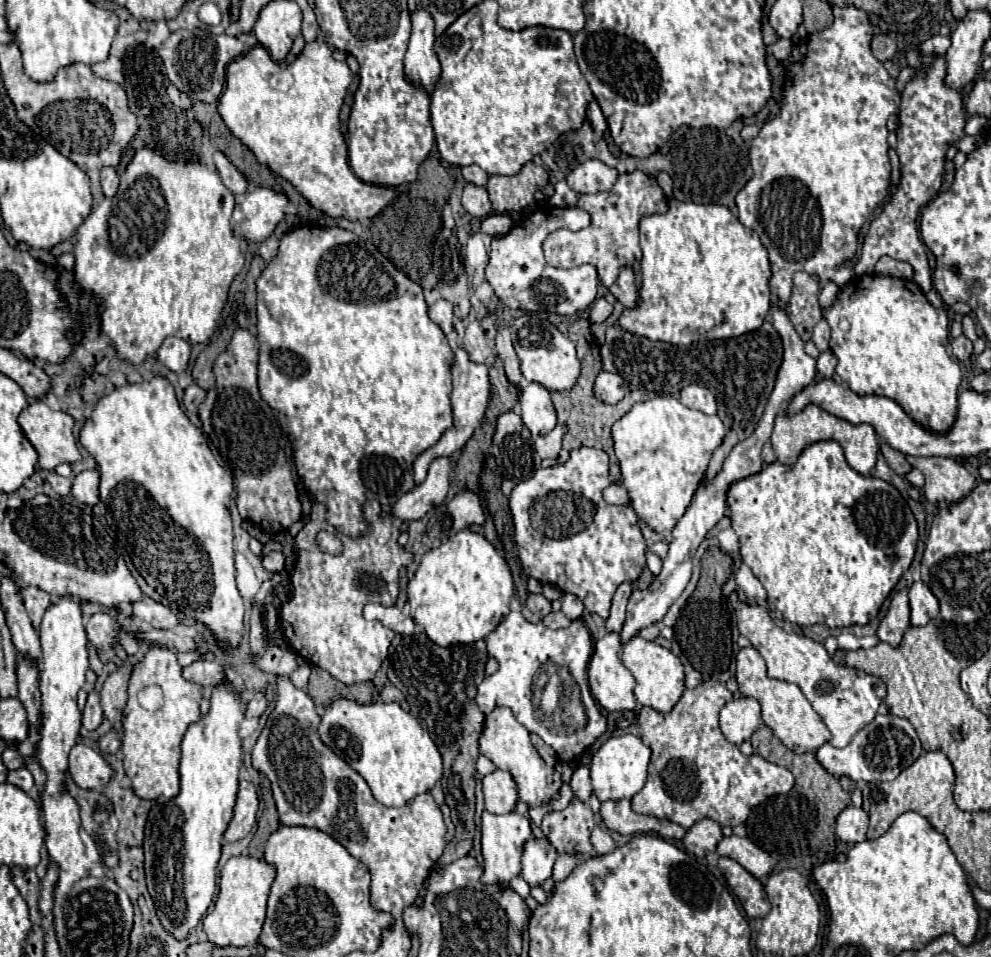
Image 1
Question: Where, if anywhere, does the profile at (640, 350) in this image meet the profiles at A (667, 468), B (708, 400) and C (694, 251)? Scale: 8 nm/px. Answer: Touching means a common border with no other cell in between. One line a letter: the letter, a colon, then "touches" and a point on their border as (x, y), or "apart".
A: touches (718, 445)
B: touches (707, 389)
C: touches (690, 343)

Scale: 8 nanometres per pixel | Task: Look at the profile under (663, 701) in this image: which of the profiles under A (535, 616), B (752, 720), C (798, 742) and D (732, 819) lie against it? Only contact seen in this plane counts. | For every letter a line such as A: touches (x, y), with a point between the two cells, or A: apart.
A: apart
B: apart
C: apart
D: touches (659, 710)

